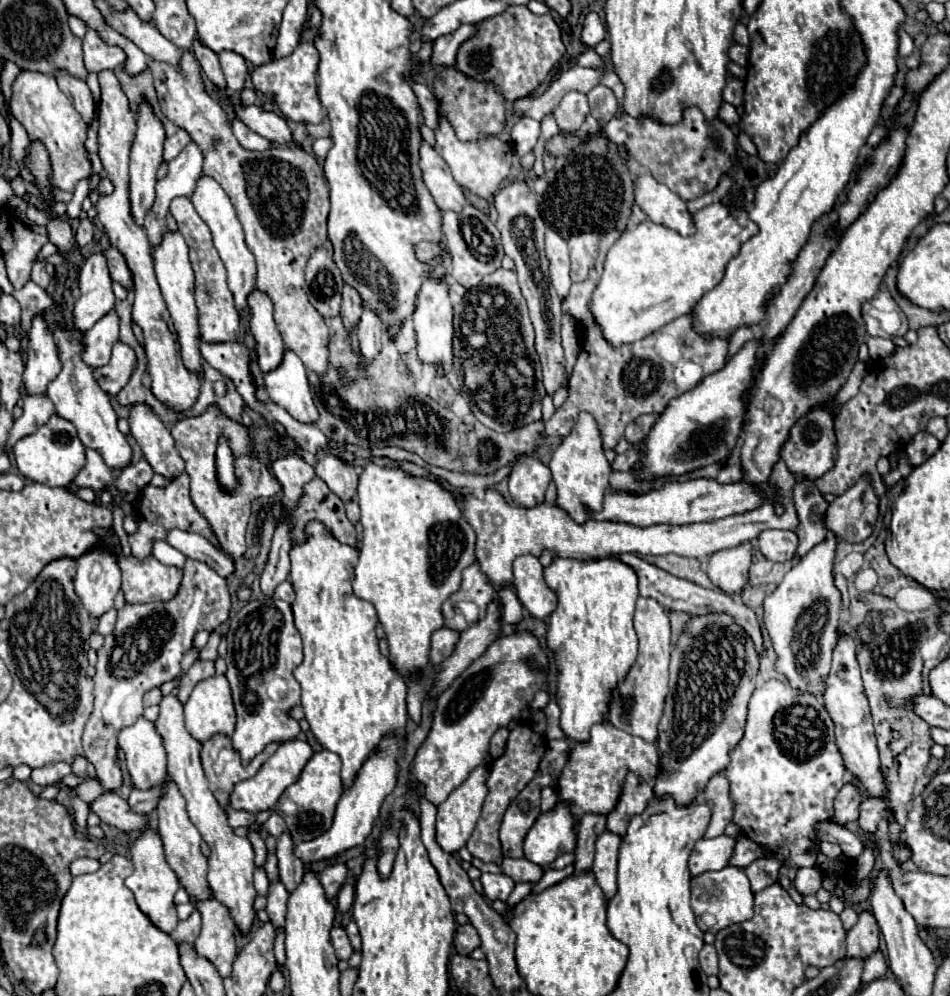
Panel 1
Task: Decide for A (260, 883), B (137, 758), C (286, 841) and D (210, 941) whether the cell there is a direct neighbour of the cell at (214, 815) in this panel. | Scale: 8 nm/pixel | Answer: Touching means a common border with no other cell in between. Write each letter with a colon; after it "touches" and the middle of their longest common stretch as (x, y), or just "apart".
A: touches (252, 881)
B: touches (164, 746)
C: apart
D: touches (228, 909)

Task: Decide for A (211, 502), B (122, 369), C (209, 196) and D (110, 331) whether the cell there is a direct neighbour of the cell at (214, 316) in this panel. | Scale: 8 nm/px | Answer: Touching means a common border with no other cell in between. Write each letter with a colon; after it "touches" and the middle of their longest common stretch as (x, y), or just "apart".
A: apart
B: apart
C: touches (217, 252)
D: apart

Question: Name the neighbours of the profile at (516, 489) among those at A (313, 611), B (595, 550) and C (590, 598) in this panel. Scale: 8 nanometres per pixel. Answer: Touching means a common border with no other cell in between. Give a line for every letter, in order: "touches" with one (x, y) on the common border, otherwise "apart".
A: apart
B: touches (524, 506)
C: apart

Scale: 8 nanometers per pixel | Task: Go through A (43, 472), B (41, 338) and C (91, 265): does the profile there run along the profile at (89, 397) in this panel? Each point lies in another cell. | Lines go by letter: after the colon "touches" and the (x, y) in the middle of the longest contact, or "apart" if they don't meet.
A: touches (73, 426)
B: touches (58, 359)
C: touches (78, 328)

